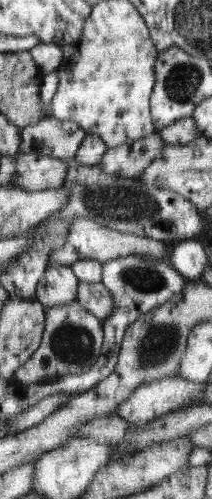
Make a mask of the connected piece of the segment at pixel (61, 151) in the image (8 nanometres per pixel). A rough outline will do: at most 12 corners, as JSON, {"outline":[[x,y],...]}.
{"outline":[[44,115],[23,128],[20,153],[72,159],[86,131]]}

